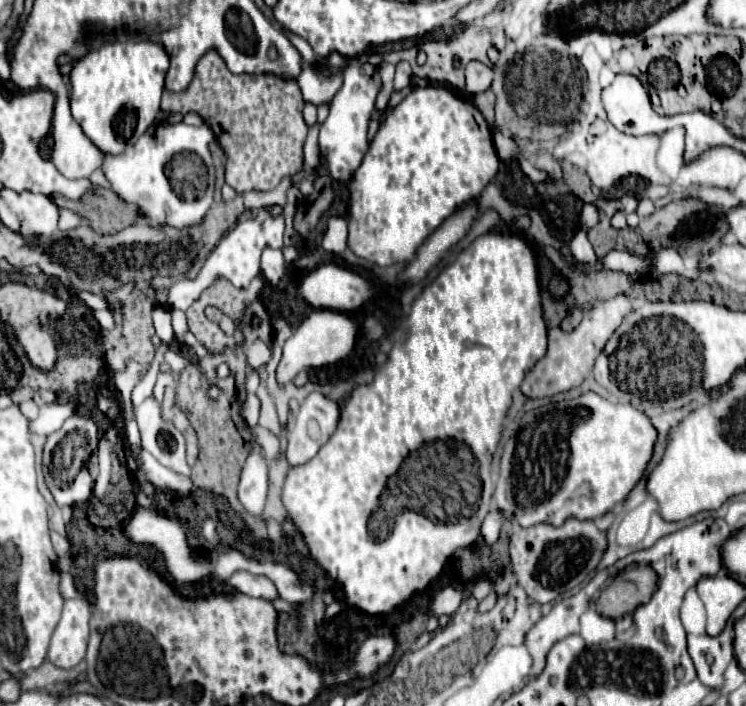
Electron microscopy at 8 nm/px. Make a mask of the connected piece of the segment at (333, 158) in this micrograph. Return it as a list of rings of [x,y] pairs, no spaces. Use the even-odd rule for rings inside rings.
[[[360,56],[360,62],[352,60],[346,66],[342,88],[332,98],[330,114],[326,122],[320,126],[320,156],[328,164],[328,170],[334,180],[350,180],[368,150],[366,130],[372,116],[372,102],[376,100],[382,82],[380,82],[378,66],[366,60],[368,56]]]

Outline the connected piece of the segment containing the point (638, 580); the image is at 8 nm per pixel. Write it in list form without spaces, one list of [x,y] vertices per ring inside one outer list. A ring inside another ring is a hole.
[[[638,566],[620,572],[608,590],[596,600],[596,610],[612,620],[618,620],[634,612],[640,604],[646,604],[656,590],[658,576],[650,566]]]

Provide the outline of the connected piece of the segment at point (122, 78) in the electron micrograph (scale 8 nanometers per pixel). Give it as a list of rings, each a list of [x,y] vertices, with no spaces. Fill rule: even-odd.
[[[126,40],[126,42],[108,42],[108,44],[104,44],[102,48],[98,48],[98,50],[90,50],[82,60],[78,60],[76,64],[74,64],[74,70],[72,70],[72,74],[70,74],[70,82],[72,82],[72,94],[74,94],[74,98],[70,100],[70,106],[72,106],[72,116],[74,116],[74,120],[82,126],[82,130],[84,130],[84,134],[104,152],[104,154],[120,154],[122,150],[124,150],[124,146],[128,144],[128,142],[134,142],[134,140],[138,140],[144,132],[146,132],[146,126],[152,126],[152,122],[156,120],[156,116],[158,116],[158,112],[160,112],[160,98],[162,98],[162,90],[164,90],[164,76],[166,76],[166,70],[168,70],[168,66],[170,66],[170,58],[168,58],[168,54],[166,54],[166,50],[160,46],[160,44],[156,44],[156,42],[150,42],[150,40]]]

